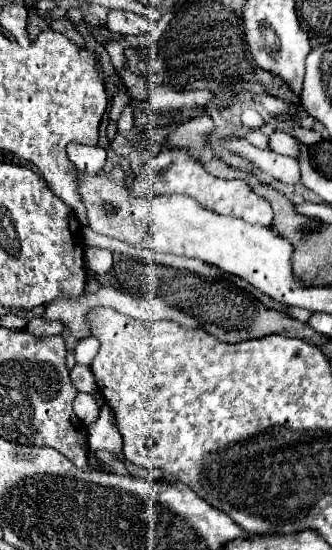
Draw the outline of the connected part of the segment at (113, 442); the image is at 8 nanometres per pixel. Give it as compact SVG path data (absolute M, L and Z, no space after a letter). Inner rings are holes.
M107 404L101 408L101 414L95 422L91 422L87 426L87 434L91 438L91 452L97 452L99 448L107 448L109 452L113 452L115 456L121 456L121 436L119 430L115 428L115 416L111 416L111 408L107 408Z

